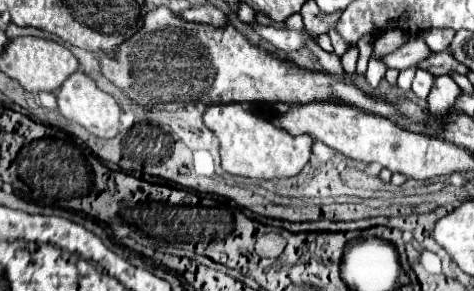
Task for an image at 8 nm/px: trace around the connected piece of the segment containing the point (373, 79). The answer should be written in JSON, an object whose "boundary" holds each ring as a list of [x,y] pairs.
{"boundary":[[[371,58],[368,63],[365,77],[368,83],[377,88],[380,81],[384,78],[387,67],[378,59]]]}

